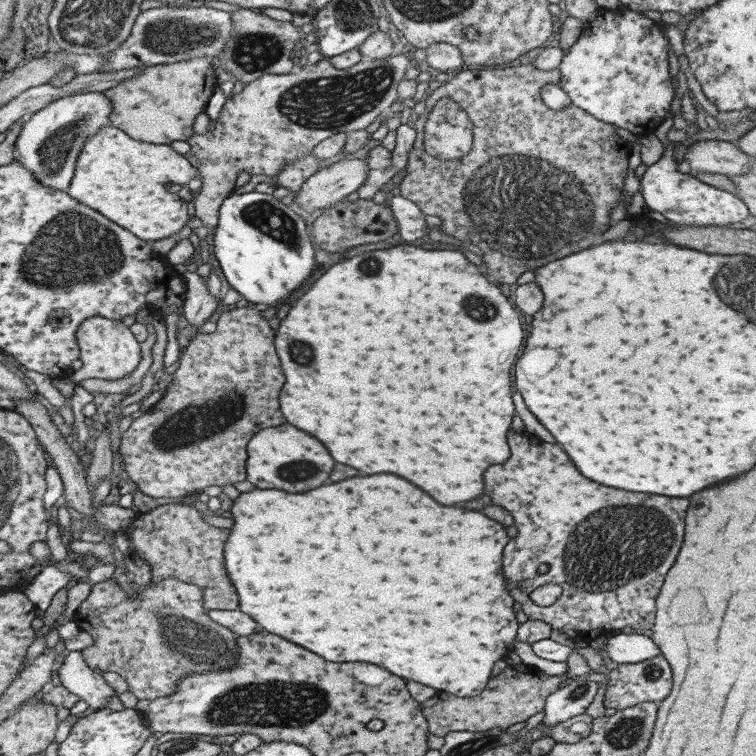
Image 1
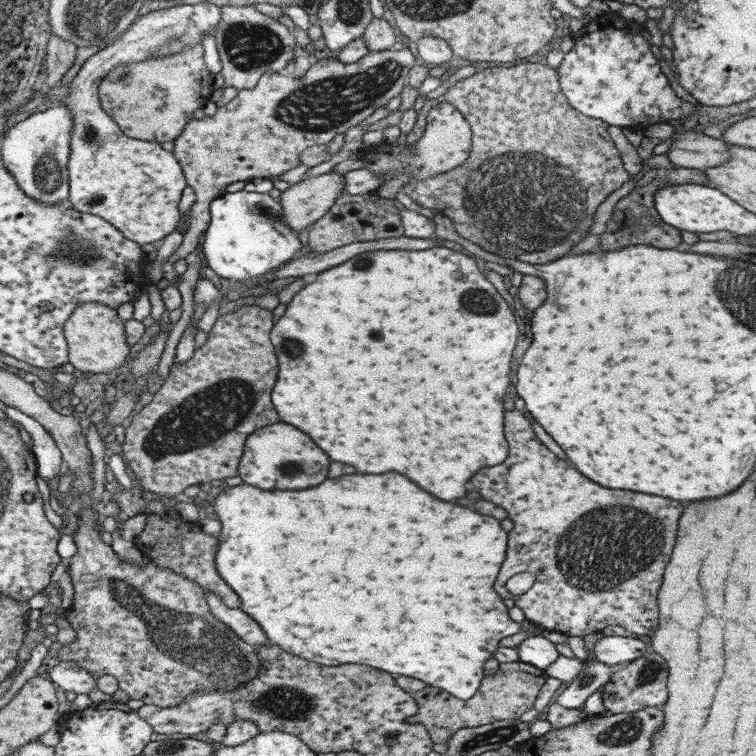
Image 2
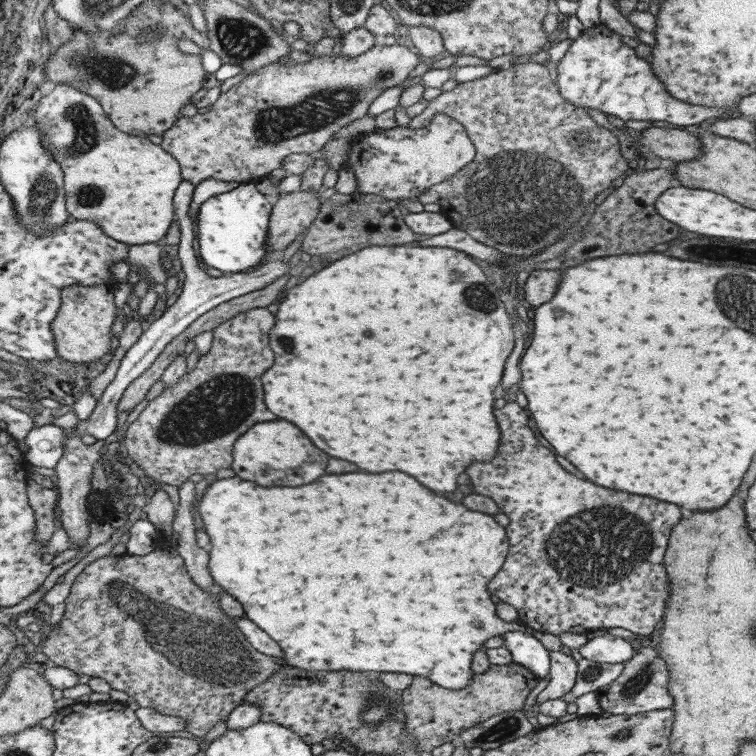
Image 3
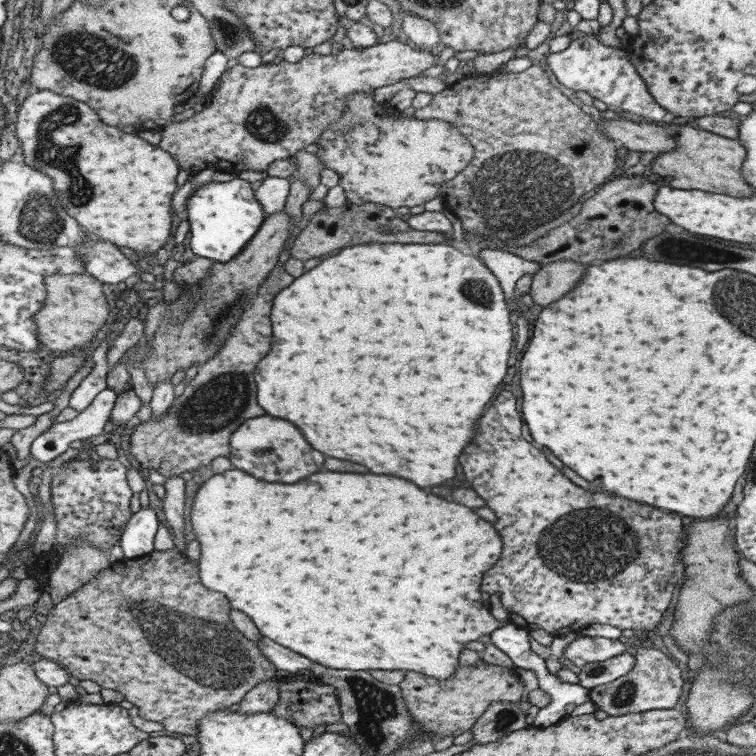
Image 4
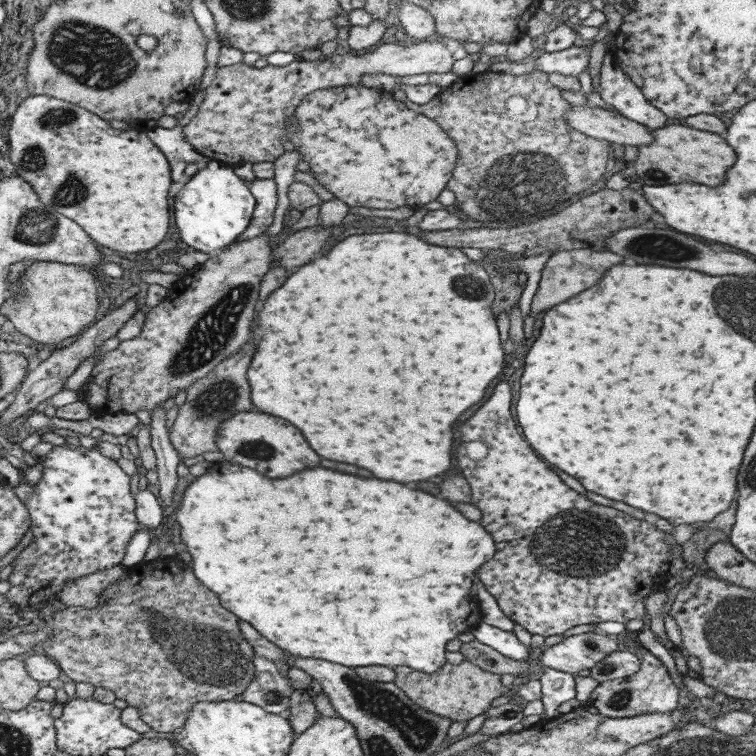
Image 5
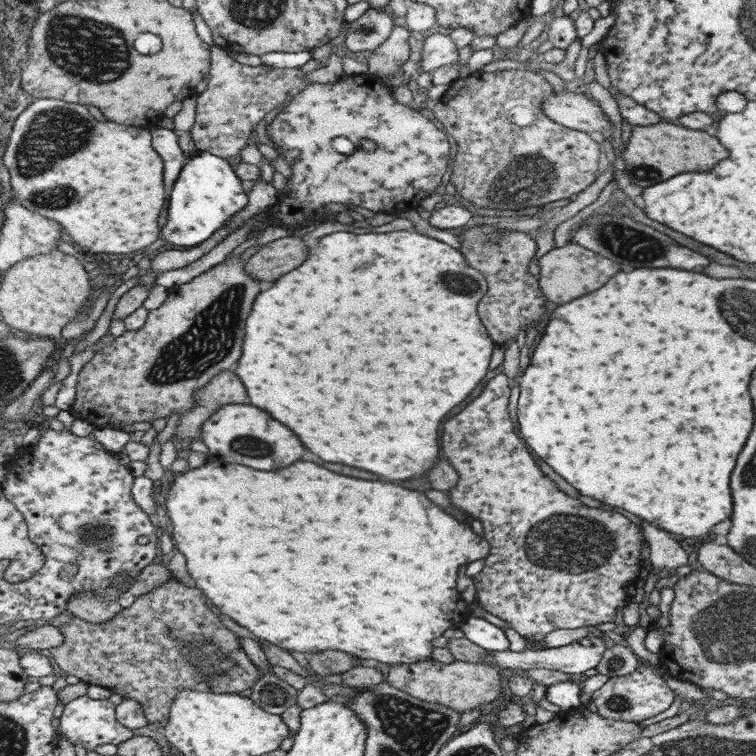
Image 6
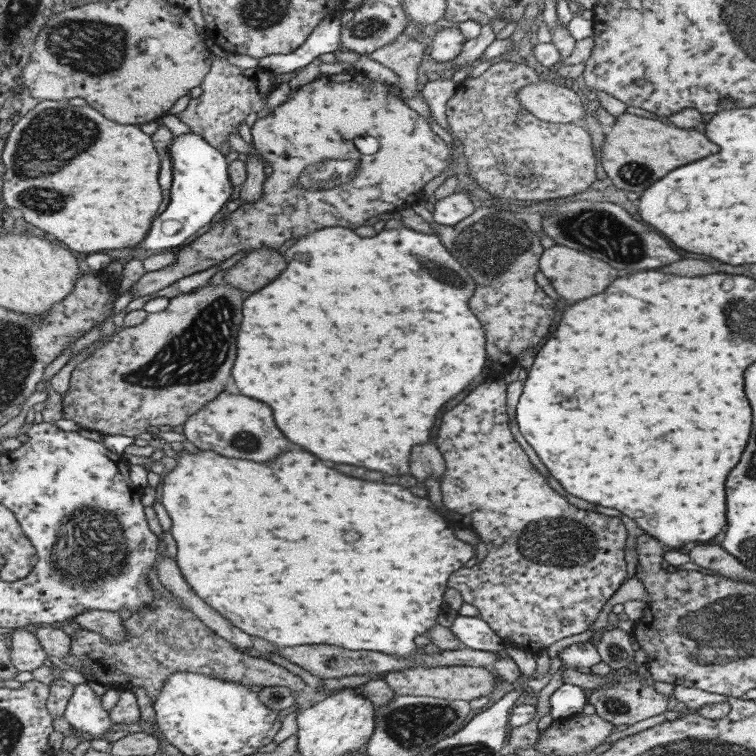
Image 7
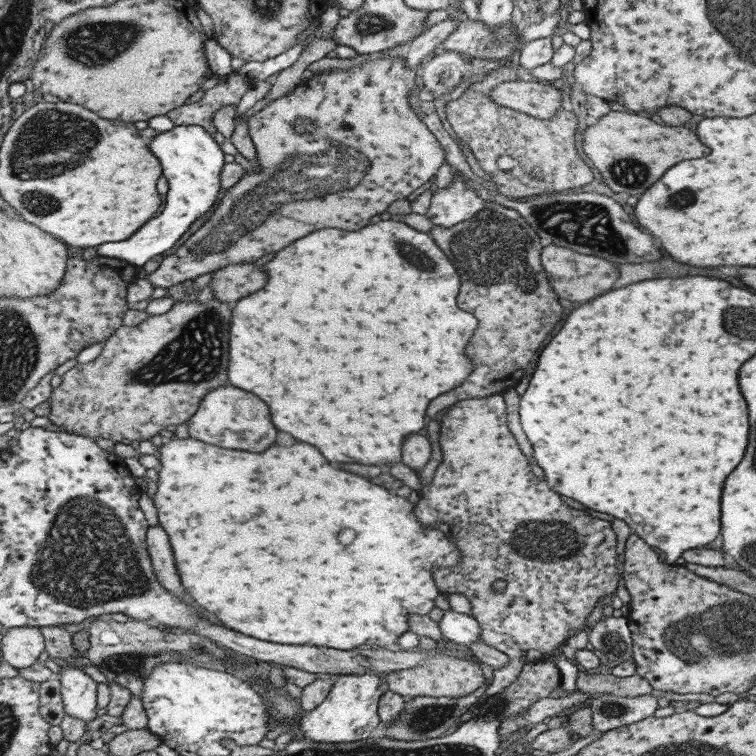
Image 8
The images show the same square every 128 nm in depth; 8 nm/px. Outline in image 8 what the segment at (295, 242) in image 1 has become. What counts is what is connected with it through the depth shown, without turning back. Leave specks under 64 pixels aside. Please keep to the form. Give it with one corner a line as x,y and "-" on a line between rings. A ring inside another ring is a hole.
197,125
174,126
165,132
158,132
148,144
151,154
156,156
162,175
167,180
167,198
163,212
155,216
157,222
147,222
139,232
131,234
129,240
109,242
97,246
97,254
119,259
141,267
148,260
162,257
178,243
178,238
186,232
193,221
204,218
215,206
219,198
219,175
223,162
223,152
212,136

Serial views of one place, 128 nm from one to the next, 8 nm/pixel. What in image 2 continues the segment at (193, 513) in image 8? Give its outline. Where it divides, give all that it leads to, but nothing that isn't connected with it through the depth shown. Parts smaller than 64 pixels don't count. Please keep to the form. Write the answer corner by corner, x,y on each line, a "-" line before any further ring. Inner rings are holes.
397,472
377,476
349,474
339,478
327,478
321,484
299,492
267,492
242,483
221,490
214,496
212,507
217,522
221,524
217,536
218,547
214,554
214,567
223,578
223,582
227,580
227,586
239,596
241,610
247,610
247,614
261,626
271,644
277,644
285,652
311,660
321,667
365,664
389,674
401,674
423,680
425,685
439,688
458,700
468,700
477,692
484,678
481,666
497,650
497,642
522,630
520,622
509,619
509,606
505,608
501,598
491,588
505,556
505,532
499,528
499,522
491,516
481,516
463,506
453,506
435,500
431,494
423,492

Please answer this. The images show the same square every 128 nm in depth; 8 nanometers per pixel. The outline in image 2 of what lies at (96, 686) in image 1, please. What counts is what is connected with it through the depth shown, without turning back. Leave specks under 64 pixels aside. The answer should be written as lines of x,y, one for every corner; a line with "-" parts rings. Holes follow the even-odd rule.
73,661
60,662
49,670
49,680
57,689
87,695
95,687
91,674

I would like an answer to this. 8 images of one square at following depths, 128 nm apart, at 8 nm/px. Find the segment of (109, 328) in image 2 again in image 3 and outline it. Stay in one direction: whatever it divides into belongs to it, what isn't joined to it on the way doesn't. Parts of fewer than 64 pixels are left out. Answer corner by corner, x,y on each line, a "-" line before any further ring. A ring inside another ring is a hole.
103,285
63,287
58,310
50,323
57,355
74,364
96,362
109,352
109,328
117,316
111,290

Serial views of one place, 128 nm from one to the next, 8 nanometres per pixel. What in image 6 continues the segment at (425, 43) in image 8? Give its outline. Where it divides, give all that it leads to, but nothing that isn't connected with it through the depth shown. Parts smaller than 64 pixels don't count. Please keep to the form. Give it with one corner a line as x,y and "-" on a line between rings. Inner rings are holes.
394,25
389,36
366,58
367,72
381,78
399,70
409,58
407,38
411,34
406,28

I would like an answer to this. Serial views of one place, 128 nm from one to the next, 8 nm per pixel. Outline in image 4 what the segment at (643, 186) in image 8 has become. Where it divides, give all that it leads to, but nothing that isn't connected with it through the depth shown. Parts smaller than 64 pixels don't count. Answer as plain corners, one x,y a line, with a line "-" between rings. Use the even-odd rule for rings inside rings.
683,125
674,132
676,147
667,152
655,154
651,167
643,174
651,185
669,186
682,190
703,190
727,196
749,196
749,186
739,176
739,166
746,152
737,139
728,139
699,128

